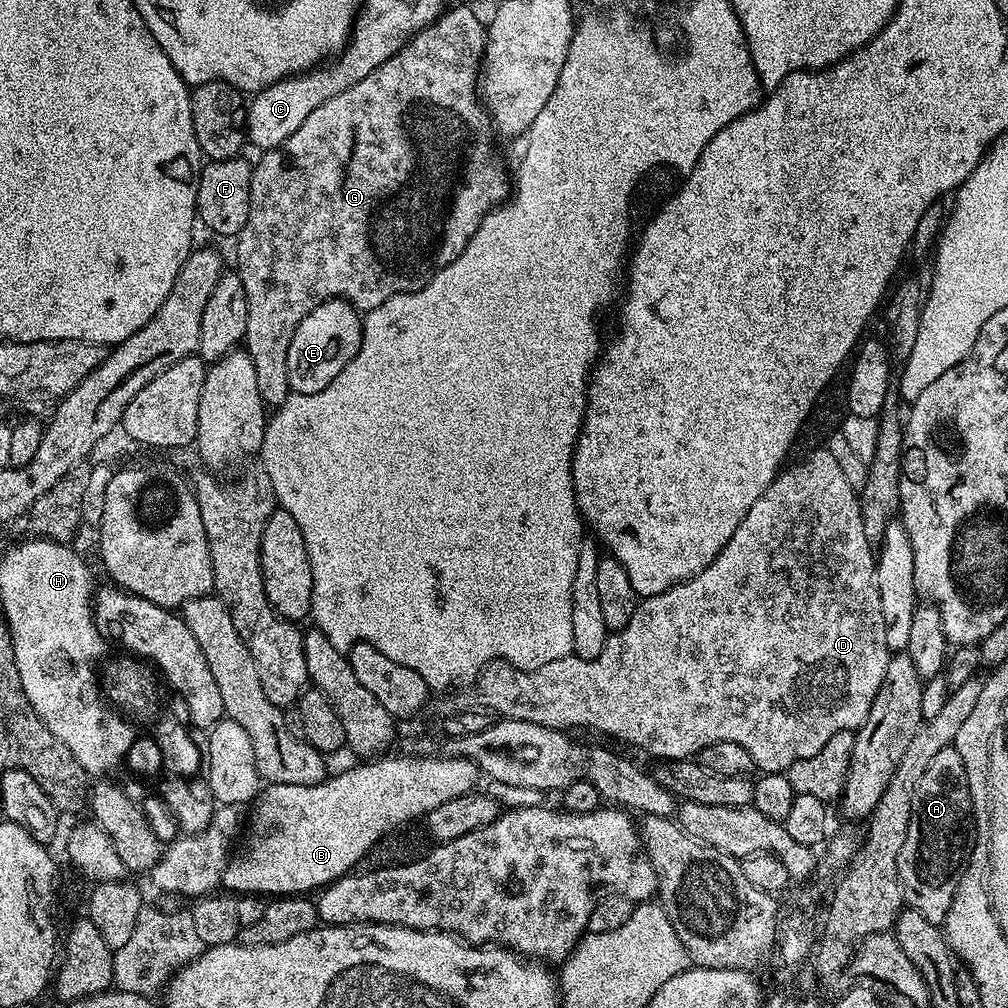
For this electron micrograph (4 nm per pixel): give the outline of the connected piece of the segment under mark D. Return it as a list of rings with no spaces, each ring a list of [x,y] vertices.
[[[828,451],[812,452],[802,463],[790,468],[785,467],[777,473],[768,488],[750,506],[746,518],[734,530],[730,542],[722,546],[718,558],[706,566],[694,578],[676,584],[662,594],[645,596],[637,603],[630,622],[620,632],[609,635],[602,646],[602,654],[593,660],[583,660],[575,654],[558,658],[558,662],[546,662],[533,672],[523,672],[504,660],[491,660],[476,678],[474,691],[475,703],[479,707],[506,720],[534,722],[538,726],[572,730],[577,724],[580,728],[597,728],[616,740],[625,740],[652,756],[665,760],[687,760],[699,757],[704,747],[716,742],[736,742],[749,751],[753,765],[761,773],[787,773],[794,762],[818,754],[830,738],[839,732],[856,732],[866,722],[871,703],[886,678],[890,650],[886,646],[886,622],[882,618],[882,598],[878,598],[876,585],[876,557],[874,546],[862,530],[862,510],[857,489],[846,482],[841,467]]]

